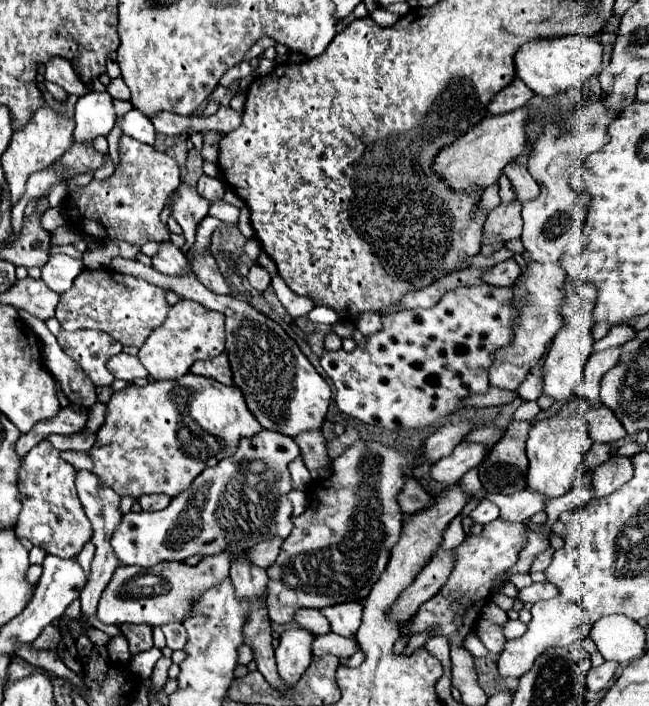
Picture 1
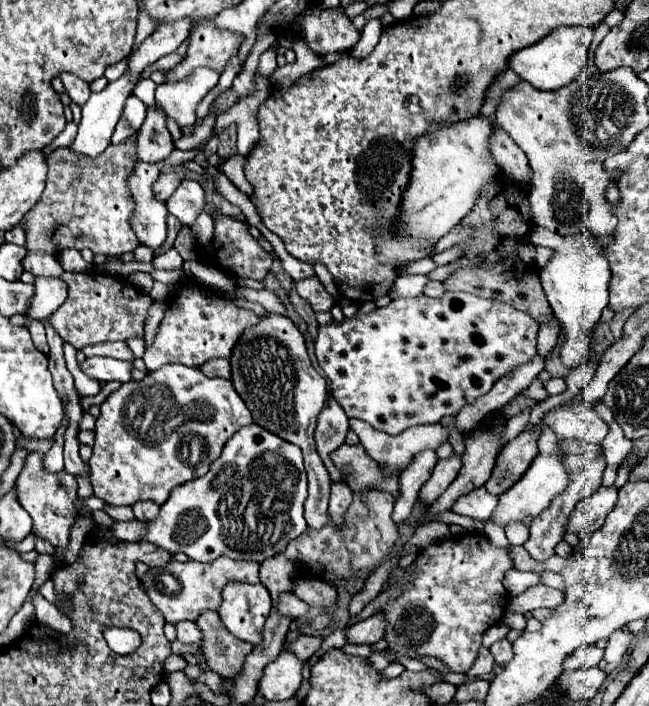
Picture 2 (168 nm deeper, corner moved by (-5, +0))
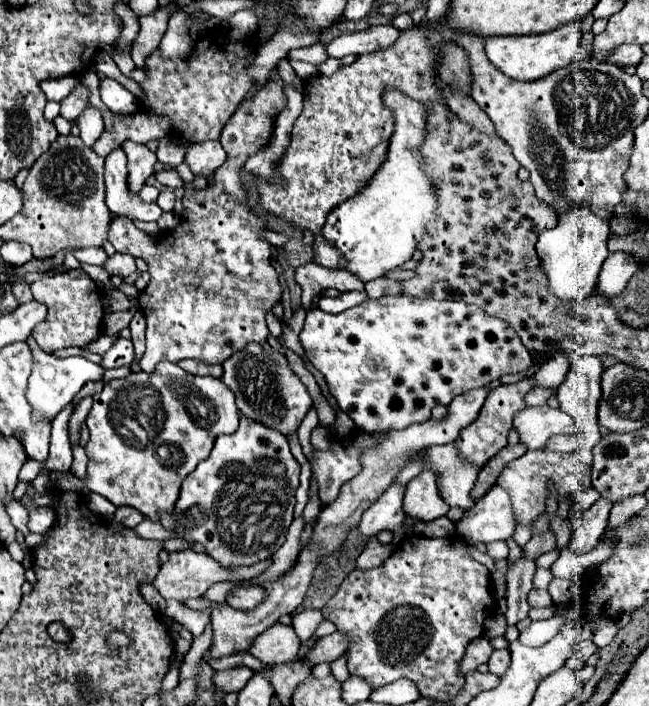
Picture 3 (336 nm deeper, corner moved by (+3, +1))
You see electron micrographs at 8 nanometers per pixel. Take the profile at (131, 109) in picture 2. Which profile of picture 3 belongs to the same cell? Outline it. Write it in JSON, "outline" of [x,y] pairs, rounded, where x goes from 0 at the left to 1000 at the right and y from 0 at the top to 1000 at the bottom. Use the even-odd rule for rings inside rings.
{"outline":[[[160,110],[154,116],[154,139],[176,161],[203,161],[213,159],[210,136],[203,136],[188,119],[173,110]]]}

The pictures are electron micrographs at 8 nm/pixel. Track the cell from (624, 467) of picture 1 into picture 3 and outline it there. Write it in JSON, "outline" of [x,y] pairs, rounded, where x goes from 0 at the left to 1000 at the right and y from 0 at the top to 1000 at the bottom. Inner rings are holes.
{"outline":[[[841,751],[838,756],[817,762],[817,768],[804,776],[804,782],[807,782],[807,788],[814,793],[826,793],[832,785],[847,782],[854,776],[857,776],[857,762],[854,762],[854,756],[847,751]]]}

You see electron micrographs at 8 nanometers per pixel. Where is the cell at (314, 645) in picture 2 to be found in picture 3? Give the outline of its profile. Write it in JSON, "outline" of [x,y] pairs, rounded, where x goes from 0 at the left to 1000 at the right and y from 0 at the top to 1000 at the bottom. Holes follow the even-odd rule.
{"outline":[[[422,884],[391,907],[382,924],[404,941],[441,941],[456,932],[459,915],[462,904],[456,901],[450,887]]]}

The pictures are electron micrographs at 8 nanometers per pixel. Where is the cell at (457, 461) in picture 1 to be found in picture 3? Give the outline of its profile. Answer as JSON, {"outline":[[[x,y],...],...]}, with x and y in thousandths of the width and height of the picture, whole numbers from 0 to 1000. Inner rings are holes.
{"outline":[[[653,666],[626,686],[619,722],[626,725],[626,731],[647,739],[663,739],[678,731],[687,731],[693,717],[675,700],[669,669]]]}

